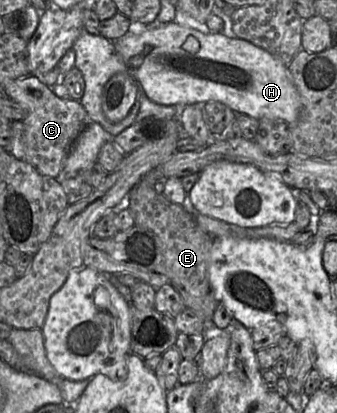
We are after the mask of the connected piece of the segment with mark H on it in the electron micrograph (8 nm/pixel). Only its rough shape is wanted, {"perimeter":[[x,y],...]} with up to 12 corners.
{"perimeter":[[176,22],[114,41],[155,103],[217,101],[298,117],[287,66],[237,38]]}

